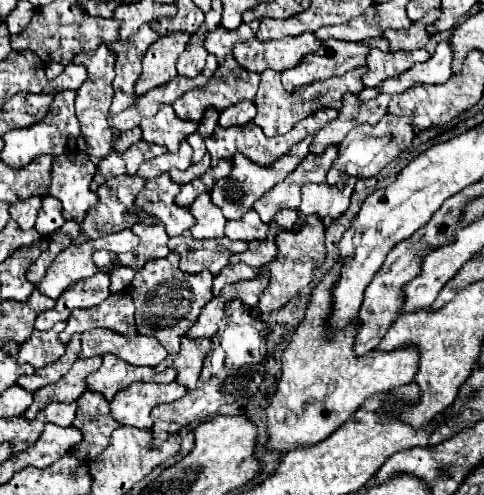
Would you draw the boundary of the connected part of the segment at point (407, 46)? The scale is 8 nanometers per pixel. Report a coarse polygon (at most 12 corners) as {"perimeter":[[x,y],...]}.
{"perimeter":[[424,19],[410,29],[388,29],[382,37],[390,51],[416,51],[432,35]]}

